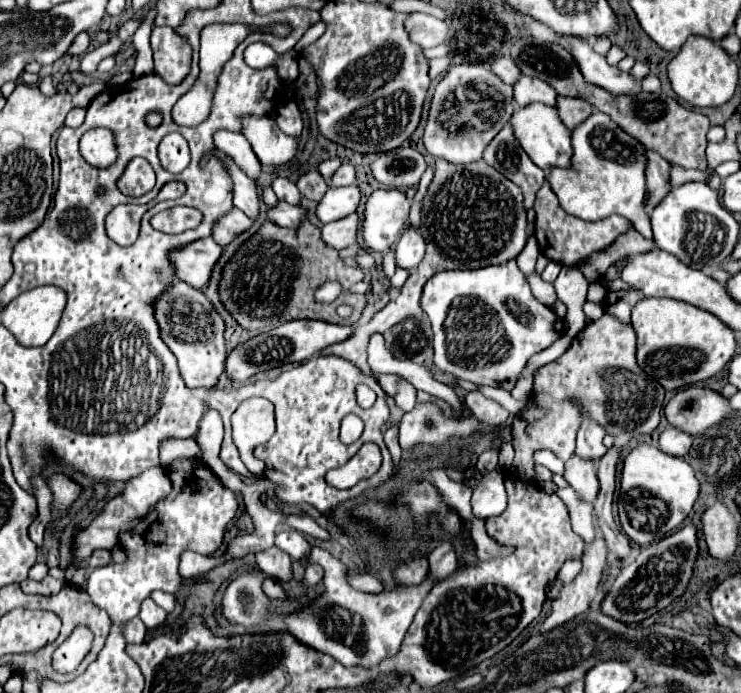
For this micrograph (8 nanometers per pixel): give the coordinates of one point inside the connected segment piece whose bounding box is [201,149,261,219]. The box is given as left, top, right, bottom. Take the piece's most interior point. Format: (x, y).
(245, 195)

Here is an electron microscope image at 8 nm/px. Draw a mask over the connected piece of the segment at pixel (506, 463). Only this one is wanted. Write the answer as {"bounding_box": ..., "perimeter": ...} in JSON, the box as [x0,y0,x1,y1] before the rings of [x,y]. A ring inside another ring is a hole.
{"bounding_box":[499,441,513,469],"perimeter":[[[507,441],[503,447],[501,447],[501,451],[499,451],[499,465],[503,465],[505,469],[511,469],[511,463],[513,463],[513,445],[511,445],[511,441]]]}

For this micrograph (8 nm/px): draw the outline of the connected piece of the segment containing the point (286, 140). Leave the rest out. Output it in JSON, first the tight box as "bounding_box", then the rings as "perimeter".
{"bounding_box":[241,117,295,165],"perimeter":[[[241,117],[241,133],[245,135],[253,153],[263,165],[283,165],[295,155],[295,139],[281,133],[275,121],[269,117]]]}

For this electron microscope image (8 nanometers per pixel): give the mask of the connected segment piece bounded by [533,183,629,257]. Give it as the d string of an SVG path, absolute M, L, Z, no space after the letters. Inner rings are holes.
M547 183L537 191L533 209L535 209L535 237L539 241L539 249L545 257L547 257L547 251L575 251L573 253L575 257L581 257L581 255L587 257L587 255L611 245L615 241L615 237L625 233L629 227L629 221L621 215L611 215L611 217L605 217L599 221L583 221L583 219L577 219L577 217L565 213L557 205L557 197L551 193L551 187Z

